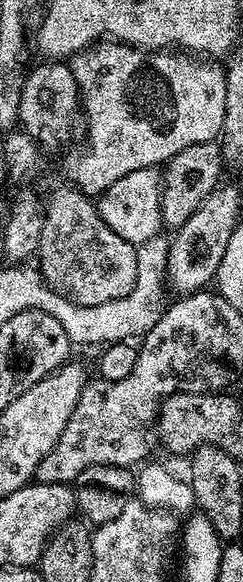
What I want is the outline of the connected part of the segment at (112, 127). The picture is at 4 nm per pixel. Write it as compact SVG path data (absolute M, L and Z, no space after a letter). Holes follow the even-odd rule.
M102 39L87 49L81 50L72 58L71 68L74 73L81 75L77 79L79 101L83 106L83 121L89 124L89 146L82 153L77 153L69 161L69 177L74 186L86 195L100 195L115 183L115 179L123 179L123 175L131 175L131 171L140 169L152 169L164 166L165 162L172 159L179 151L191 147L195 143L207 143L217 141L222 136L225 127L225 100L227 99L227 87L225 86L225 69L216 60L198 59L193 55L186 55L181 51L158 51L146 49L135 45L127 45L116 39ZM105 73L117 73L117 81L112 81Z

